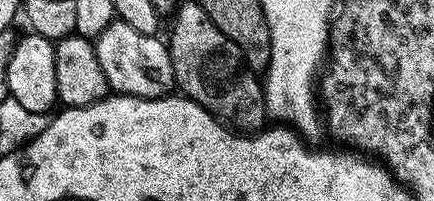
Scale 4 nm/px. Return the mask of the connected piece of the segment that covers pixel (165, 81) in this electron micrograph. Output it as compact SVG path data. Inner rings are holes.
M116 19L107 26L107 30L103 30L103 34L97 36L95 43L99 70L103 70L103 78L107 78L114 93L150 100L174 91L169 45L160 35L139 34L139 30L127 26L127 22Z

